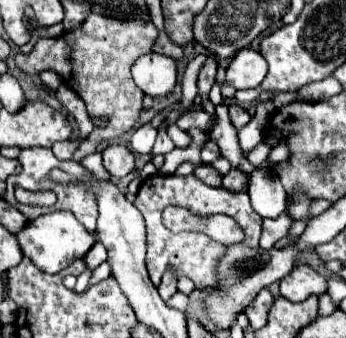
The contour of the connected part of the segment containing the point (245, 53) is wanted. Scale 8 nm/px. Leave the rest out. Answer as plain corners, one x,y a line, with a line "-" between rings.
253,48
237,52
227,68
227,84
233,88
257,88
267,74
267,60

